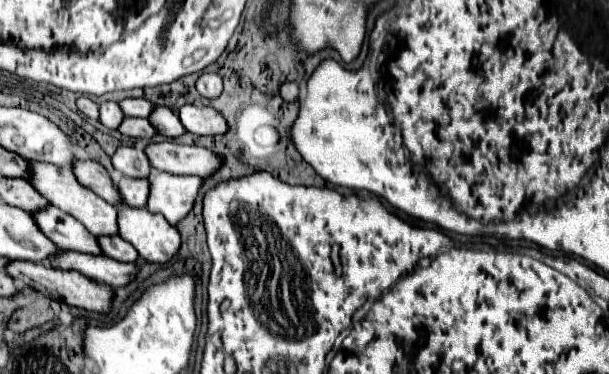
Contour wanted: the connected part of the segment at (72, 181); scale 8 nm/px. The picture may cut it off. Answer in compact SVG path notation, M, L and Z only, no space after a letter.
M31 163L31 185L43 193L43 197L49 199L51 205L59 207L61 211L73 215L77 221L81 221L87 231L91 231L95 237L101 235L117 235L119 227L117 227L117 209L111 207L107 201L103 201L99 195L95 195L91 189L83 187L75 173L69 167L57 167L51 163Z

